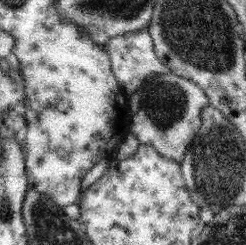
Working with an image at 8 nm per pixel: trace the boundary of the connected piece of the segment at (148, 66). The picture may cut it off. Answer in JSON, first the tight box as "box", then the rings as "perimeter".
{"box":[106,29,173,96],"perimeter":[[[146,29],[110,38],[106,52],[113,76],[128,96],[141,92],[146,82],[156,75],[173,73],[156,56],[153,40]]]}

